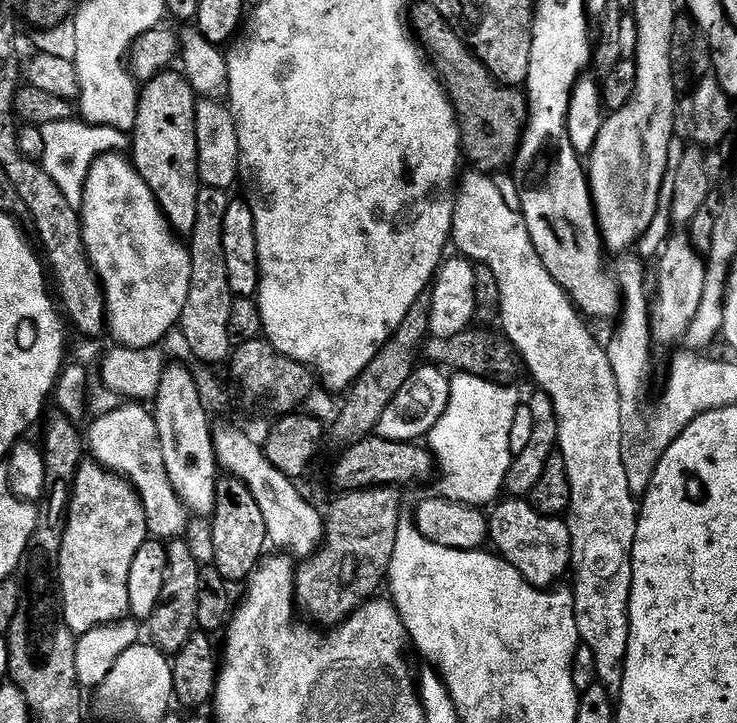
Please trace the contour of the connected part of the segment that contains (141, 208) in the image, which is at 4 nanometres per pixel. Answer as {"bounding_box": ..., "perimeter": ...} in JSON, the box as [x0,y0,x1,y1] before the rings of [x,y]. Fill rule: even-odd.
{"bounding_box":[80,152,192,349],"perimeter":[[[109,152],[98,157],[91,166],[87,176],[87,182],[83,192],[83,204],[80,209],[82,219],[83,240],[87,255],[96,271],[102,288],[104,289],[104,298],[106,302],[106,321],[107,331],[112,334],[117,345],[126,346],[134,349],[146,349],[157,347],[158,343],[172,328],[176,328],[183,314],[188,291],[190,290],[190,277],[192,275],[192,262],[189,247],[181,240],[168,224],[168,220],[161,212],[161,208],[157,204],[157,200],[153,196],[153,192],[147,186],[145,180],[138,174],[135,165],[120,152]]]}

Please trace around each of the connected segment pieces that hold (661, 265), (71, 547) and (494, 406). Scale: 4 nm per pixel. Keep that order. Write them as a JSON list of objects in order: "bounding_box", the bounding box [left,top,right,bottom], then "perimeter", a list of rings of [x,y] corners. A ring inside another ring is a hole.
[{"bounding_box":[650,236,707,345],"perimeter":[[[676,236],[665,246],[664,253],[656,264],[656,272],[654,268],[654,295],[650,300],[653,345],[676,344],[688,336],[690,322],[694,322],[694,314],[698,314],[698,306],[702,306],[707,277],[705,257],[700,257],[700,252],[692,245],[690,237]]]},{"bounding_box":[60,463,150,636],"perimeter":[[[81,463],[76,469],[70,493],[60,551],[60,599],[64,601],[64,621],[73,636],[85,636],[90,630],[116,624],[129,615],[130,565],[134,563],[134,554],[142,550],[148,539],[150,533],[146,526],[144,504],[136,489],[123,476],[103,468],[101,464]]]},{"bounding_box":[426,374,522,506],"perimeter":[[[456,374],[451,377],[446,410],[426,437],[427,447],[438,469],[438,480],[440,476],[438,492],[441,497],[467,505],[482,502],[485,506],[495,505],[501,499],[506,474],[513,460],[510,452],[510,429],[513,427],[514,412],[522,404],[522,398],[514,389],[515,387],[506,384],[483,380],[480,376]]]}]

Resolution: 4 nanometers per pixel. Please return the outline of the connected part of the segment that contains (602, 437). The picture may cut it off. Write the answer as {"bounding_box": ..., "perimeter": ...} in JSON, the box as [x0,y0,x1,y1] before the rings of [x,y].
{"bounding_box":[450,170,638,690],"perimeter":[[[468,170],[468,173],[461,175],[458,180],[458,187],[455,189],[454,203],[452,206],[452,235],[450,237],[451,243],[456,244],[456,248],[461,257],[467,258],[482,266],[488,266],[490,274],[493,275],[493,282],[495,284],[495,295],[500,295],[500,324],[503,335],[512,343],[526,372],[536,379],[536,388],[541,393],[548,396],[553,406],[553,412],[557,416],[557,445],[558,454],[566,462],[566,474],[570,482],[570,494],[572,500],[568,503],[568,511],[566,513],[566,523],[568,526],[568,533],[570,534],[570,542],[572,543],[572,562],[570,565],[570,580],[572,576],[572,584],[570,583],[570,591],[574,598],[574,610],[576,611],[576,621],[578,622],[578,630],[580,631],[580,638],[583,647],[588,647],[588,652],[592,655],[592,664],[596,667],[595,679],[603,684],[609,690],[618,690],[622,686],[622,678],[624,677],[624,663],[626,662],[626,650],[628,649],[628,635],[630,634],[630,626],[628,625],[628,603],[630,602],[630,586],[632,585],[632,547],[634,546],[634,538],[636,537],[636,521],[638,519],[638,504],[632,495],[632,491],[628,488],[626,482],[626,470],[622,462],[622,446],[624,445],[624,419],[622,418],[622,410],[620,409],[620,395],[618,394],[618,386],[614,378],[614,370],[610,370],[610,362],[608,361],[608,354],[603,343],[592,337],[592,332],[587,328],[585,317],[581,315],[575,304],[568,298],[567,292],[563,292],[561,288],[554,282],[554,278],[550,278],[550,274],[546,270],[546,266],[542,266],[542,262],[538,258],[538,254],[534,250],[534,246],[530,242],[530,234],[524,225],[524,217],[520,215],[515,207],[508,205],[506,197],[500,193],[500,188],[495,184],[491,175],[485,174],[479,170]]]}

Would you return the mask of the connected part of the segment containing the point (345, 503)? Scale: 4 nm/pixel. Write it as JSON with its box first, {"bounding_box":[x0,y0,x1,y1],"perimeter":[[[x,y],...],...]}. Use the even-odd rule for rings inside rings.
{"bounding_box":[296,488,402,630],"perimeter":[[[367,488],[361,492],[337,495],[332,509],[326,512],[324,542],[308,559],[296,568],[296,606],[309,616],[313,625],[331,630],[341,624],[351,612],[356,612],[388,579],[388,567],[394,558],[394,542],[398,538],[398,526],[402,519],[400,496],[396,488]]]}

